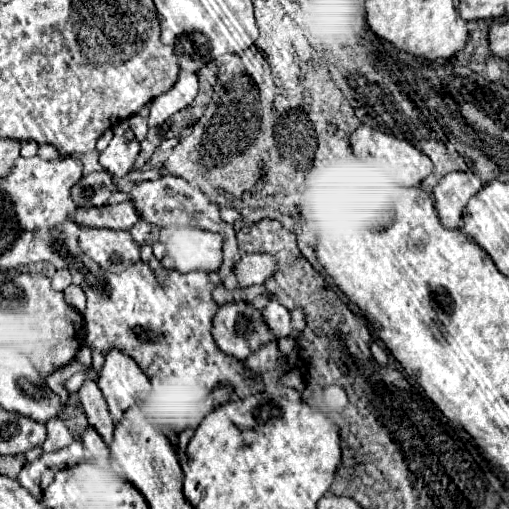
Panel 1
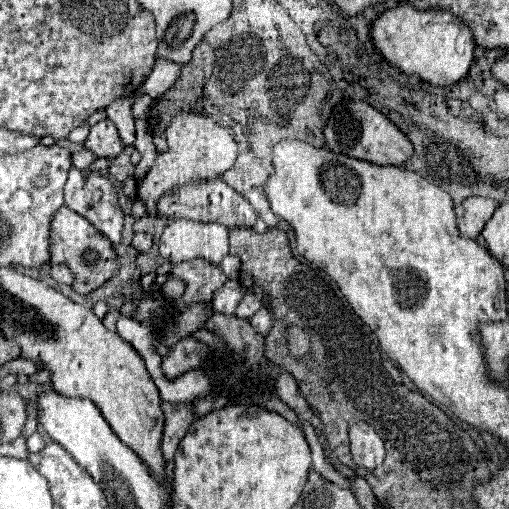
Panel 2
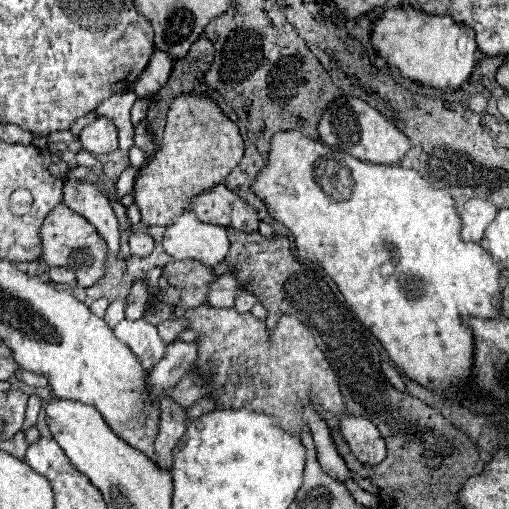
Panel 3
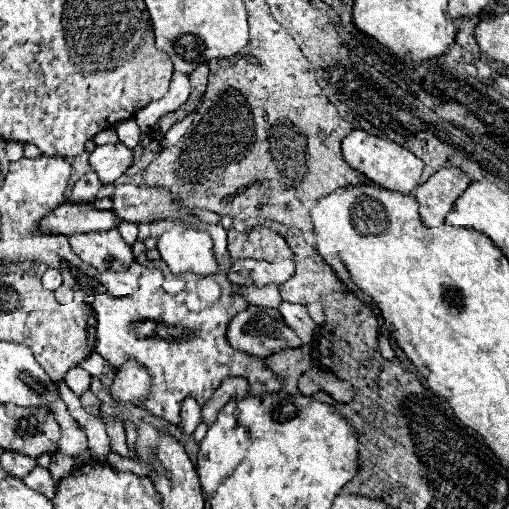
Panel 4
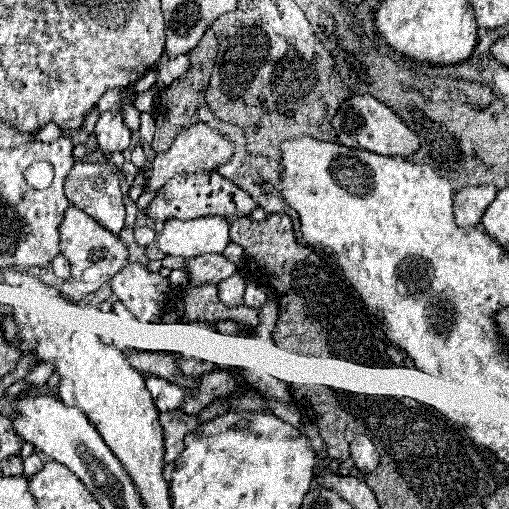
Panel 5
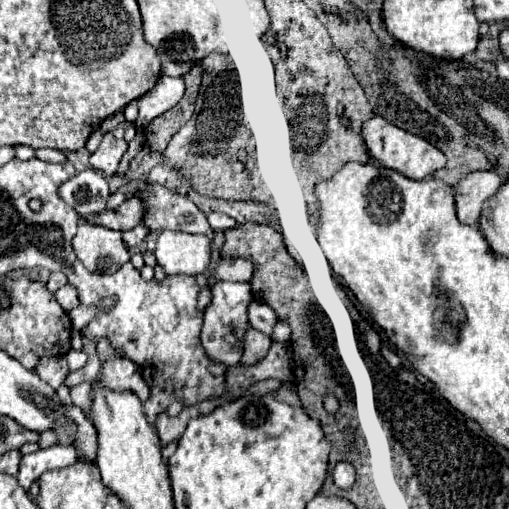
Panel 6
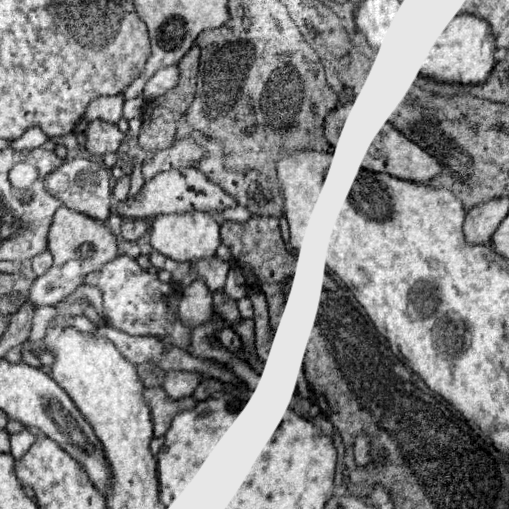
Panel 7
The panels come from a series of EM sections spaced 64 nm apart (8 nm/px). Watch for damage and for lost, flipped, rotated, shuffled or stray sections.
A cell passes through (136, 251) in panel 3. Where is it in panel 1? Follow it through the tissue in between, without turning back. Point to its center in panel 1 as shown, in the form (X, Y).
(141, 232)

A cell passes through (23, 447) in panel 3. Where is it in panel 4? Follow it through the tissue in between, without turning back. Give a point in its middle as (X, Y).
(17, 465)

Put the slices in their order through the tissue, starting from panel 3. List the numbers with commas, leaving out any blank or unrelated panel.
3, 2, 5, 7, 6, 1, 4

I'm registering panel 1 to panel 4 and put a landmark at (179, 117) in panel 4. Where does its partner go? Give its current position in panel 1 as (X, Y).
(190, 115)

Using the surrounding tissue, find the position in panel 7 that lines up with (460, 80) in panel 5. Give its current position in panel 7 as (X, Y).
(479, 105)

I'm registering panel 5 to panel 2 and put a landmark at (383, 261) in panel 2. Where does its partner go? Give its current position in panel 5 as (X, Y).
(387, 247)

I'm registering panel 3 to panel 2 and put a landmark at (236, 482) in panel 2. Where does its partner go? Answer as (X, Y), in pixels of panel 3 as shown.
(236, 482)

